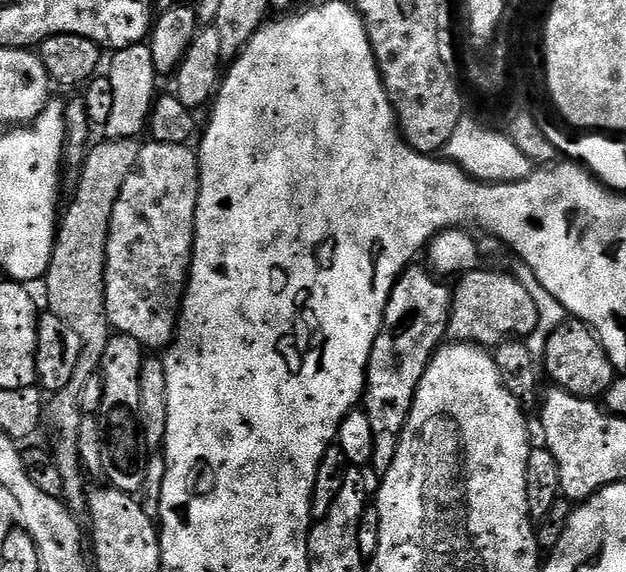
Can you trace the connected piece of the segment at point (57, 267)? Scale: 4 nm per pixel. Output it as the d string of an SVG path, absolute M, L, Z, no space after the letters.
M131 137L119 139L101 140L101 145L93 144L84 157L84 164L79 166L78 173L80 178L76 181L76 190L72 193L72 202L68 205L68 210L63 210L56 226L56 242L52 248L52 258L48 272L42 278L42 285L48 288L47 312L58 315L58 319L70 323L71 329L78 334L78 339L82 339L82 355L78 355L78 367L74 371L70 383L62 387L62 391L51 394L46 401L46 425L52 428L52 445L50 452L54 463L58 463L58 471L62 475L64 484L64 496L62 498L65 505L72 514L84 515L88 511L89 488L84 487L84 477L86 470L80 461L78 451L78 427L82 427L82 419L85 414L79 406L79 399L82 396L82 389L89 382L90 377L99 374L102 355L106 355L106 343L110 336L110 326L106 315L106 299L104 298L104 275L106 271L106 243L108 242L108 231L110 229L110 219L114 215L114 203L118 203L118 195L122 193L122 183L136 169L136 164L140 158L141 142Z

